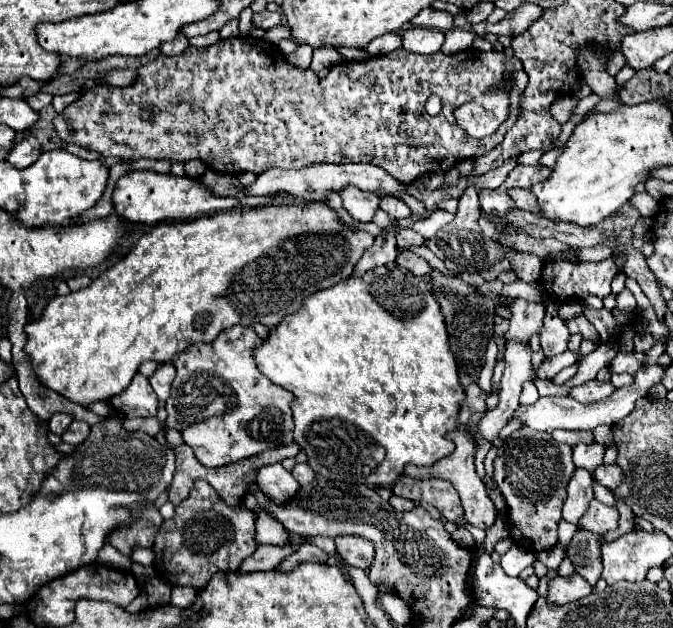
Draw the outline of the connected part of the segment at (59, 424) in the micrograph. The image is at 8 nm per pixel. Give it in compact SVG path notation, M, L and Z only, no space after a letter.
M52 414L52 418L48 420L48 428L50 428L50 432L54 432L56 436L62 436L64 434L64 430L70 426L70 422L72 422L72 416L70 414Z

